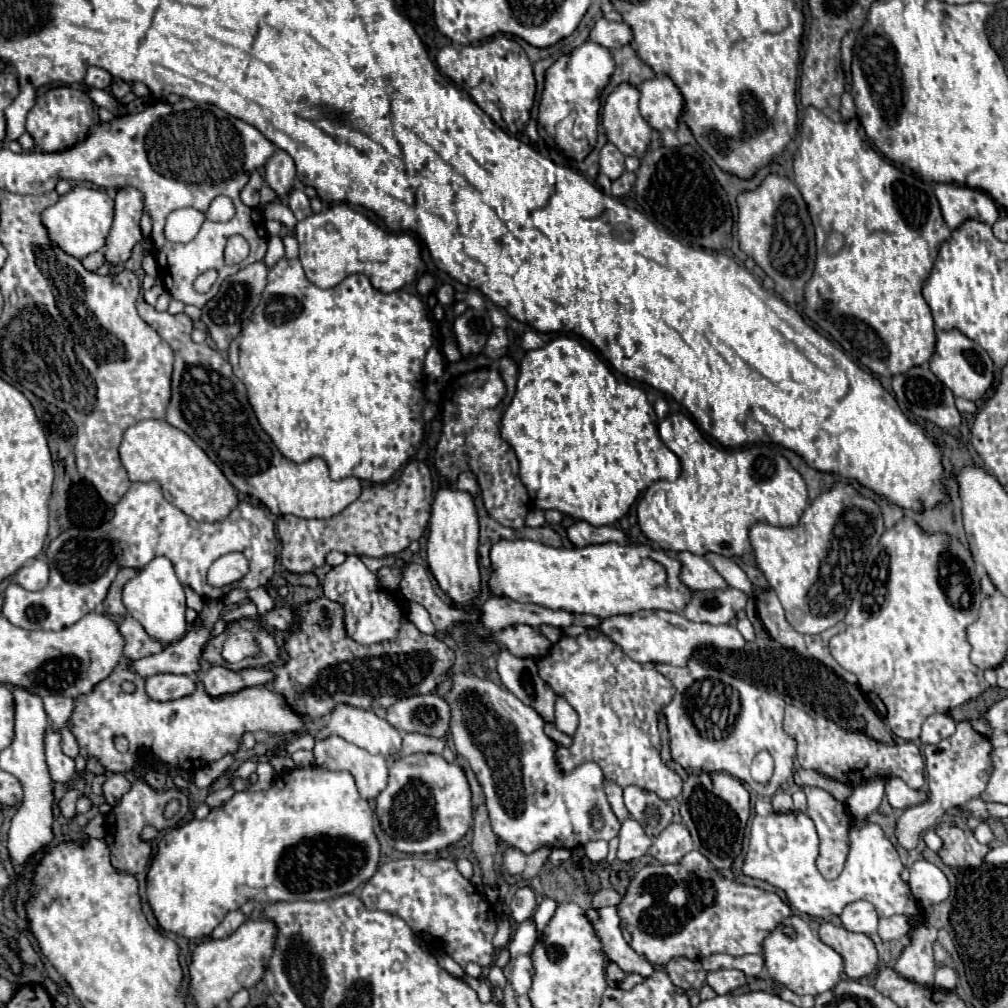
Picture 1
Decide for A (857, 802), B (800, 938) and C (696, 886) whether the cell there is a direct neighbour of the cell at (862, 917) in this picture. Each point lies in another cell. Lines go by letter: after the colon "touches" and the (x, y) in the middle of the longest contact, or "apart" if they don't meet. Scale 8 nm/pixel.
A: apart
B: apart
C: apart

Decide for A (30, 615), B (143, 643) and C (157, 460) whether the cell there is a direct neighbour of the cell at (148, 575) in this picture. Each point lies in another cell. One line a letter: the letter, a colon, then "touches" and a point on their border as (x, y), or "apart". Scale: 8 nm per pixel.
A: touches (170, 563)
B: touches (146, 631)
C: apart

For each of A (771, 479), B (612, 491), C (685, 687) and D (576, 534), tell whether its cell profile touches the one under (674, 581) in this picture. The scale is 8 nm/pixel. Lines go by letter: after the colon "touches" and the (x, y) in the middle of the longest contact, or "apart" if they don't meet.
A: touches (667, 550)
B: apart
C: apart
D: touches (601, 543)

